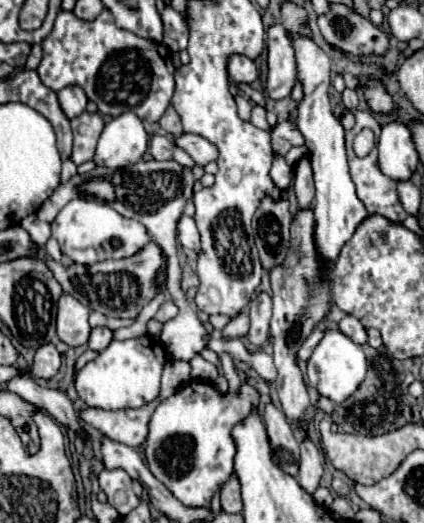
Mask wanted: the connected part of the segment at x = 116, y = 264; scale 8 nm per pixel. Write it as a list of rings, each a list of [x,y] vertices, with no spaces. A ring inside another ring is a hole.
[[[149,242],[141,250],[141,256],[137,256],[137,260],[105,260],[93,266],[81,266],[73,262],[65,268],[61,262],[55,262],[47,256],[45,264],[61,284],[63,292],[75,296],[81,304],[89,306],[91,310],[97,310],[111,318],[137,318],[141,308],[147,306],[157,294],[155,276],[163,270],[165,254],[159,246]]]

